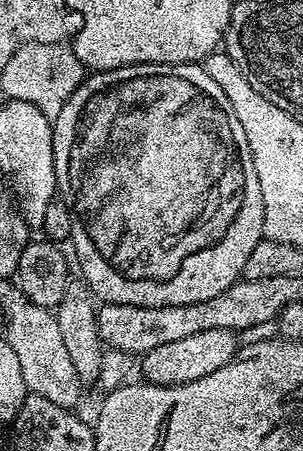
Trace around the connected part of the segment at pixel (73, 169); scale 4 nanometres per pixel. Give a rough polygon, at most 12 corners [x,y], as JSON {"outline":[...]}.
{"outline":[[200,63],[89,74],[51,124],[97,300],[218,297],[262,185]]}

